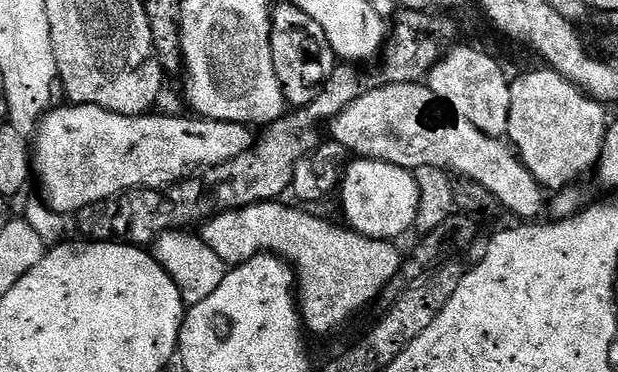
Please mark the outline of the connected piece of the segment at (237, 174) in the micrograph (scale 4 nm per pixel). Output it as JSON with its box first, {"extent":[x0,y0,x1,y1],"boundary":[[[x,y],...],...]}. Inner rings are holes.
{"extent":[74,66,365,246],"boundary":[[[335,66],[331,69],[331,75],[326,84],[315,93],[314,98],[298,109],[296,116],[284,114],[274,121],[266,129],[263,137],[256,139],[251,149],[229,162],[225,162],[216,168],[206,169],[194,176],[186,177],[178,184],[172,184],[162,190],[158,188],[135,188],[132,192],[123,192],[119,196],[109,200],[102,200],[96,204],[85,206],[74,217],[75,224],[79,227],[80,237],[91,242],[122,242],[136,246],[150,245],[162,232],[174,232],[176,230],[191,230],[191,227],[202,225],[212,220],[221,212],[237,212],[241,208],[247,208],[251,204],[266,204],[280,199],[282,192],[289,188],[291,174],[295,164],[302,156],[307,156],[315,151],[321,143],[321,137],[315,127],[324,120],[330,122],[339,112],[345,110],[350,103],[362,95],[365,91],[363,80],[358,76],[356,69],[351,66]]]}

